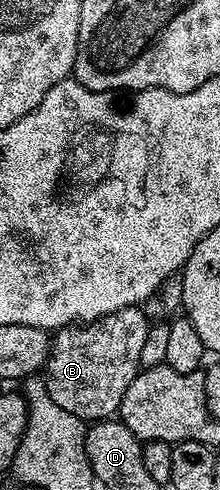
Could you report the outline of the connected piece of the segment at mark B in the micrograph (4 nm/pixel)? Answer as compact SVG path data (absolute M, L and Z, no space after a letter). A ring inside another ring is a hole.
M126 307L92 323L58 328L51 335L51 352L45 368L49 397L84 421L112 418L125 397L125 389L140 373L141 349L148 326L142 309Z

